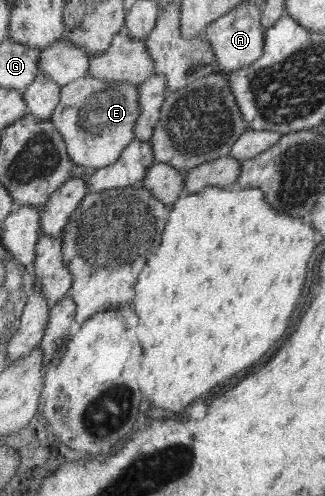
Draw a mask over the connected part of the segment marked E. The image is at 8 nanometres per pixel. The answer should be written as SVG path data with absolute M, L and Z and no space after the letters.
M88 74L62 88L61 101L51 121L63 133L72 160L90 171L117 162L125 148L136 139L137 121L141 119L140 85L127 81L108 85Z

